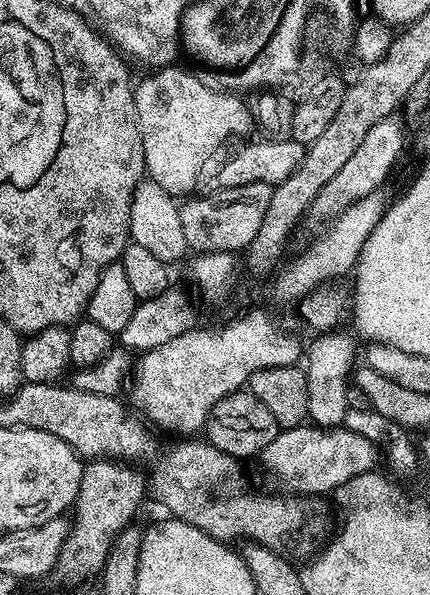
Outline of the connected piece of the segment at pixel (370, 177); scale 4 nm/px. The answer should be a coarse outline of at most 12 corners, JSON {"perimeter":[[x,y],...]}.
{"perimeter":[[382,118],[311,211],[334,218],[379,191],[404,152],[405,121]]}

